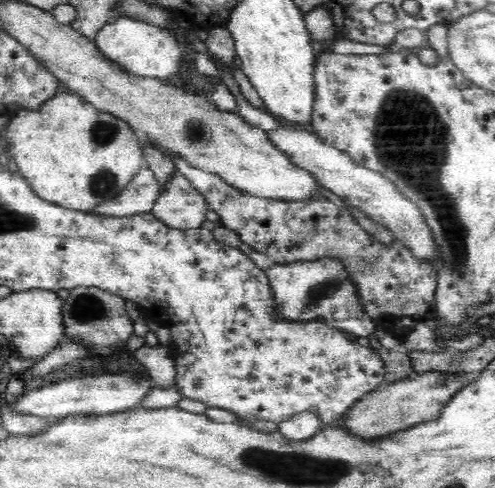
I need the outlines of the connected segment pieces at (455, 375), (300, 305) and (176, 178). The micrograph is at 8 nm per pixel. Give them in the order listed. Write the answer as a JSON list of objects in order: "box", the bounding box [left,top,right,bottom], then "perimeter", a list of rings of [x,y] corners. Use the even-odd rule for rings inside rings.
[{"box":[344,370,470,436],"perimeter":[[[426,370],[403,379],[382,384],[359,398],[348,410],[344,425],[352,432],[362,436],[382,436],[383,433],[398,429],[410,428],[423,421],[439,417],[442,409],[458,392],[470,386],[470,380],[465,372],[448,372],[447,370]]]},{"box":[265,253,376,342],"perimeter":[[[333,253],[312,261],[299,261],[286,265],[271,266],[265,273],[270,291],[267,314],[274,323],[322,323],[323,326],[350,332],[366,342],[376,329],[371,316],[366,314],[365,301],[361,299],[360,284],[349,272],[345,258],[334,257]]]},{"box":[150,170,206,231],"perimeter":[[[178,170],[171,172],[161,184],[160,192],[150,208],[150,215],[162,226],[175,231],[204,227],[206,203],[192,183]]]}]

